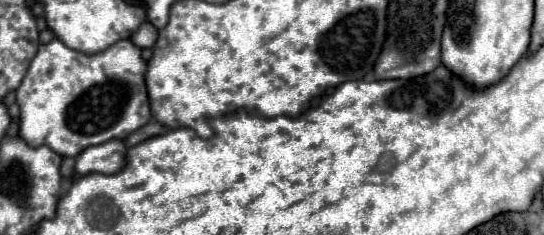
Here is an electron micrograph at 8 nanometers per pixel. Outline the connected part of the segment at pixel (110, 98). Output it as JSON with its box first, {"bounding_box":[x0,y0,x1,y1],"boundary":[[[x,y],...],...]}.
{"bounding_box":[16,38,150,158],"boundary":[[[52,38],[38,48],[16,90],[16,102],[20,106],[18,136],[30,148],[46,144],[56,154],[68,158],[78,156],[88,146],[126,138],[150,120],[144,72],[146,62],[142,60],[142,52],[130,40],[120,40],[96,54],[84,54],[68,48],[60,38]]]}

